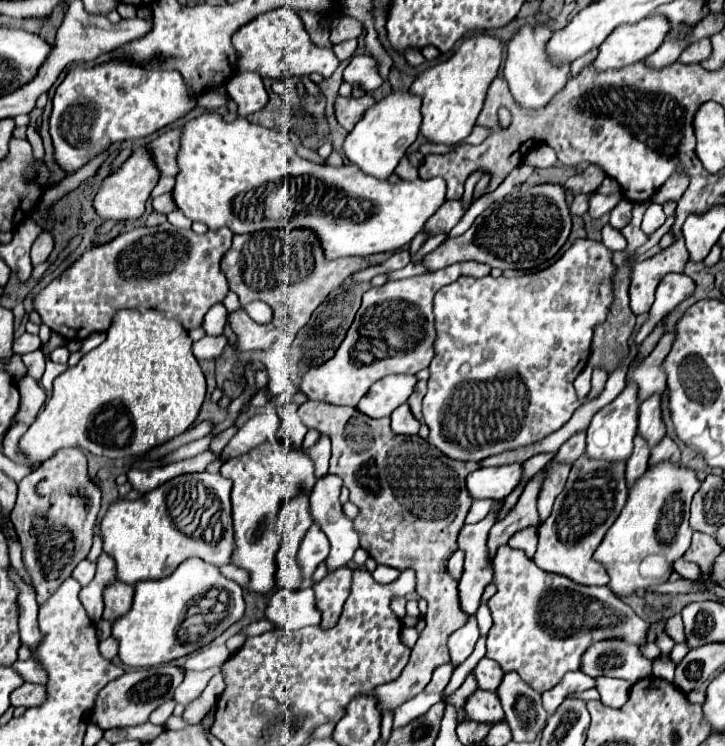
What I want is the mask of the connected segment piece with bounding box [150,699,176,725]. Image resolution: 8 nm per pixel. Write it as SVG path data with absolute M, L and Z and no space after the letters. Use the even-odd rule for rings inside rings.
M168 699L164 705L160 705L158 709L154 709L154 711L152 711L152 715L150 715L150 721L152 721L154 725L160 725L160 723L164 723L164 721L166 721L166 719L172 715L174 707L176 707L176 701L174 701L174 699Z

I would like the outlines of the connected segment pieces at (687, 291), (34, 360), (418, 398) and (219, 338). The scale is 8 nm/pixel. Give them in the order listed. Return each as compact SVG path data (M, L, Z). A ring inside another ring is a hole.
M668 273L658 285L656 289L656 303L650 309L650 319L642 325L636 343L640 345L648 333L652 331L652 327L668 313L672 311L680 301L684 301L686 297L690 297L694 293L694 281L688 275L678 275L678 273Z
M42 351L26 353L26 355L22 355L22 361L28 367L28 375L32 375L34 379L40 379L42 377L44 367L46 367L46 359L44 359L44 353Z
M418 381L414 387L414 393L410 395L410 410L417 419L422 418L422 400L426 393L426 381Z
M206 335L206 337L202 337L200 341L196 341L194 345L192 345L192 349L194 349L194 355L202 361L202 359L206 359L206 361L214 361L214 359L218 359L222 353L224 353L224 347L228 345L228 339L226 339L226 335L216 335L216 337L212 337L212 335Z

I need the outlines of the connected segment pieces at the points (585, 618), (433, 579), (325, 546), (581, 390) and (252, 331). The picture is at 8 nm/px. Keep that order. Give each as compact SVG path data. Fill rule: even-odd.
M502 545L494 557L494 575L492 585L496 587L496 595L488 601L494 625L488 633L488 653L486 657L498 661L498 665L504 671L518 671L518 675L538 693L544 693L552 687L556 687L564 673L580 669L582 655L590 645L596 641L608 641L608 639L620 639L624 643L640 645L644 641L644 633L648 629L648 623L634 613L630 605L626 605L622 599L618 599L606 585L576 585L564 575L542 571L530 557L524 555L524 551L512 549L508 545ZM542 623L566 623L566 635L556 637L552 631L548 631Z
M306 401L300 405L298 415L308 429L328 433L332 439L330 473L344 481L350 489L350 501L360 509L354 519L360 545L380 565L396 567L398 571L412 569L416 573L416 593L428 601L424 615L426 629L414 645L408 665L398 679L374 691L378 711L394 711L424 689L436 665L448 663L446 639L469 618L460 607L458 583L448 577L446 563L458 549L456 537L472 505L472 497L464 485L466 475L480 465L456 461L442 453L438 457L402 455L394 449L398 435L392 433L390 419L366 417L354 407Z
M312 523L312 527L306 531L298 549L298 567L302 571L300 589L312 587L312 575L316 567L328 557L328 551L330 551L328 537L324 535L318 523Z
M586 367L574 381L574 387L580 401L583 401L586 395L588 395L588 389L590 389L590 375L592 375L592 367Z
M262 229L256 233L244 233L244 235L234 235L232 249L224 255L222 259L222 271L230 283L230 289L240 297L240 309L228 315L228 323L232 331L236 333L236 347L240 351L254 351L254 349L270 349L275 341L283 339L283 343L291 342L297 333L308 323L310 315L316 311L316 307L338 287L346 281L356 271L368 269L370 263L364 257L346 257L346 259L326 259L324 249L320 245L320 239L314 235L310 229ZM254 299L260 299L268 303L274 311L274 319L268 325L260 325L252 321L246 313L246 305L252 303Z

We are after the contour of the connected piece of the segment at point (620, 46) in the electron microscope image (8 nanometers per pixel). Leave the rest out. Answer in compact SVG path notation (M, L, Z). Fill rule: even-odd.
M650 15L634 25L618 25L598 47L594 69L624 69L642 61L660 47L668 29L670 25L662 15Z

